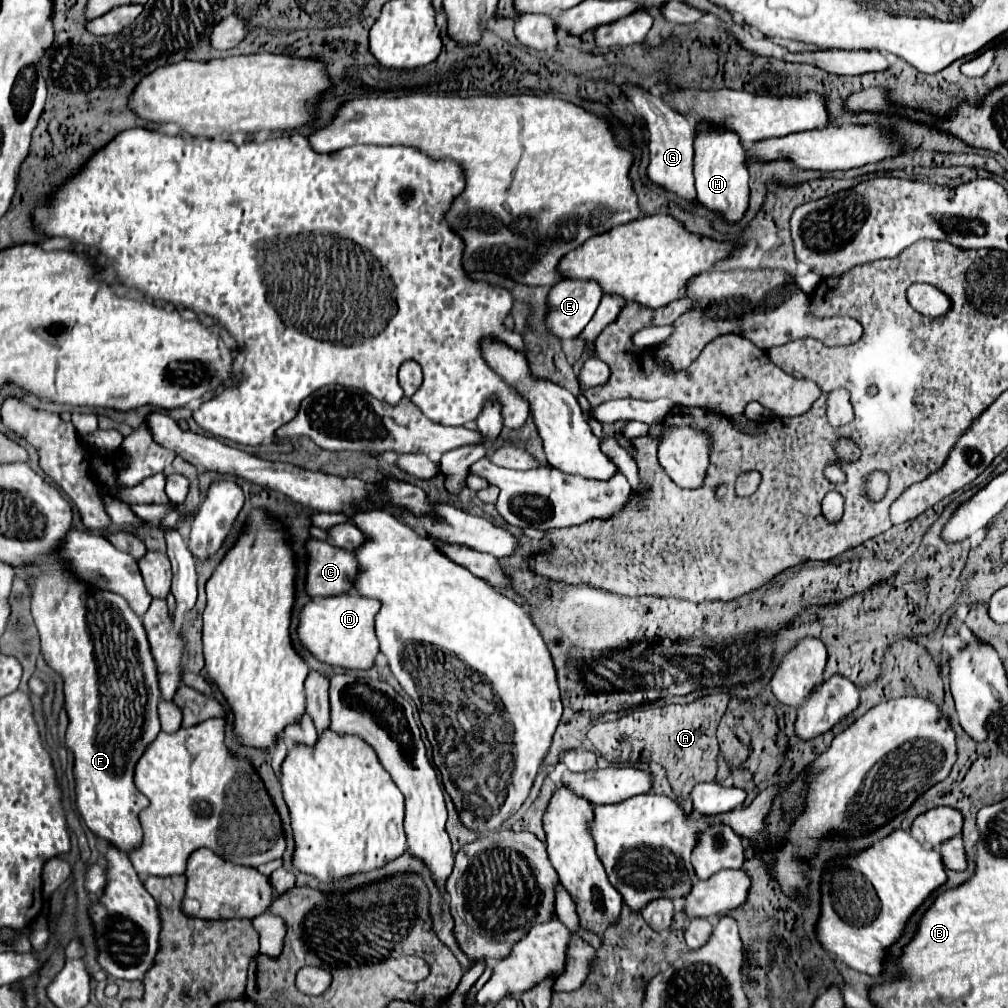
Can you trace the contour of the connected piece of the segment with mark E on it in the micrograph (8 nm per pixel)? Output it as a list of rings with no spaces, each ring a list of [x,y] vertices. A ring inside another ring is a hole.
[[[567,279],[549,293],[547,327],[559,339],[577,337],[591,321],[605,291],[597,281]]]

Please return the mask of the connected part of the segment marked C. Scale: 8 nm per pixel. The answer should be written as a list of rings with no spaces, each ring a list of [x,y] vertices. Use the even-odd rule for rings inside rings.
[[[313,539],[307,543],[307,593],[311,597],[333,597],[349,593],[359,573],[359,563],[351,551],[339,549],[329,541]]]

